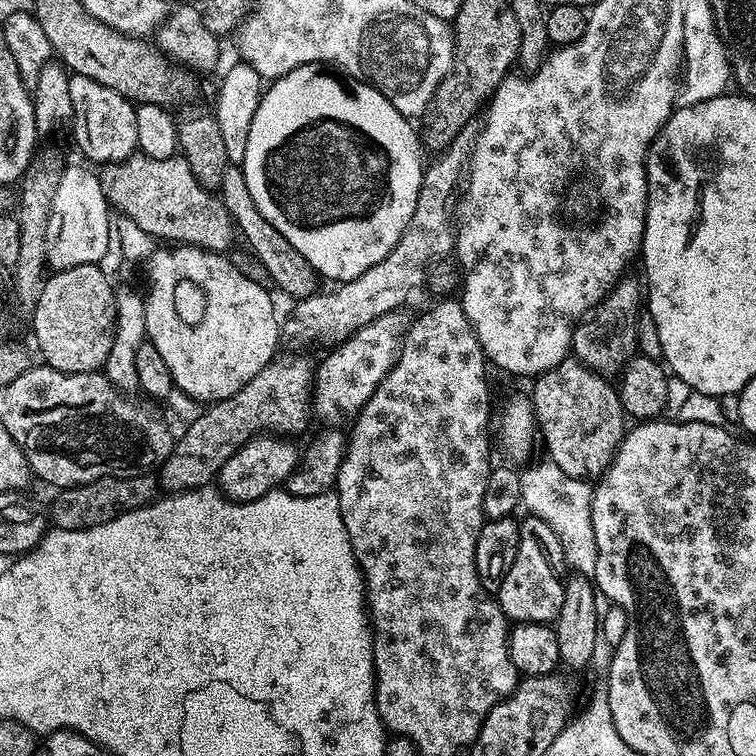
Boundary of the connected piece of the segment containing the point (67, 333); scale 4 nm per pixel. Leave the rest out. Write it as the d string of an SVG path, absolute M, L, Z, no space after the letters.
M83 264L82 266L74 266L73 268L62 268L56 271L53 271L51 275L47 277L45 282L44 289L42 290L42 296L38 298L37 308L33 310L32 314L30 315L30 321L32 321L32 332L36 335L36 344L35 347L38 349L40 347L40 352L44 355L43 363L47 365L47 367L53 368L54 370L58 370L59 372L98 372L101 371L104 367L104 363L106 362L106 358L110 358L110 346L114 346L114 334L116 333L116 293L114 291L114 284L113 281L108 281L108 276L106 273L103 272L103 267L100 264Z

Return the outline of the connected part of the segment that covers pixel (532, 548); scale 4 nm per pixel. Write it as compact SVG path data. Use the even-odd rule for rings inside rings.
M528 526L521 527L516 561L514 566L510 566L506 578L502 578L498 593L500 609L504 611L509 621L522 624L548 624L555 621L557 614L562 610L565 581L559 580L555 570L552 569L552 564L561 563L561 551L559 547L551 547L544 552L539 534Z

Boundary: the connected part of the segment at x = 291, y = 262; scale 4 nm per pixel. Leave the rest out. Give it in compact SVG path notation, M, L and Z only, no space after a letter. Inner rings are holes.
M243 167L225 168L218 195L228 213L231 214L232 222L236 225L242 240L244 236L247 250L264 268L264 276L272 279L286 295L292 296L291 298L313 295L318 288L316 285L317 273L313 272L310 262L306 262L306 258L302 258L302 254L298 254L298 250L294 250L294 246L290 246L290 242L286 242L286 238L282 238L282 234L278 234L278 230L274 230L274 226L264 217L262 210L258 210L258 206L254 206L254 197L250 194L250 186L246 186L246 174Z

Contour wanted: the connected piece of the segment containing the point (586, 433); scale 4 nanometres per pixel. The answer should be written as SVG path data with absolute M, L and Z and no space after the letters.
M569 358L558 362L550 370L541 372L531 381L531 384L532 413L536 416L536 427L542 440L544 436L544 448L548 451L545 452L547 459L556 463L570 476L599 477L611 464L626 431L626 423L624 424L626 413L620 401L620 393L614 387L613 381L601 376L599 372L593 372L592 369L584 367L579 360Z

